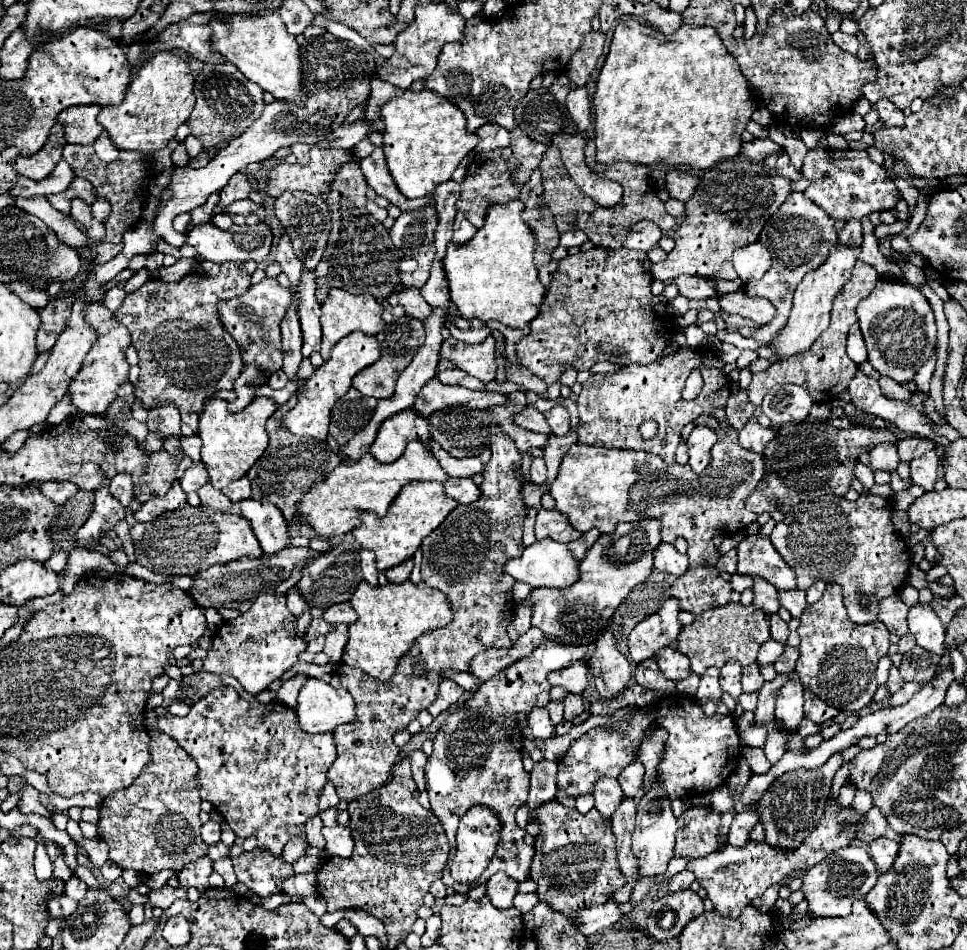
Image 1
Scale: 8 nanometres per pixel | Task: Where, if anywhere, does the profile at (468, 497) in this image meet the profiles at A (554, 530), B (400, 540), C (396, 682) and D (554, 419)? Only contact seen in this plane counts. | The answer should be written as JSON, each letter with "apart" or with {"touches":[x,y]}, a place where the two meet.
{"A":"apart","B":{"touches":[449,496]},"C":{"touches":[475,501]},"D":"apart"}

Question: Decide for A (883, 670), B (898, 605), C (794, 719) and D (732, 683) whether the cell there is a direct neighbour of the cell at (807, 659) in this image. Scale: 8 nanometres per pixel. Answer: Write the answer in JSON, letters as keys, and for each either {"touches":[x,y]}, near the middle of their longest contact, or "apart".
{"A":{"touches":[876,667]},"B":{"touches":[885,625]},"C":{"touches":[801,683]},"D":"apart"}

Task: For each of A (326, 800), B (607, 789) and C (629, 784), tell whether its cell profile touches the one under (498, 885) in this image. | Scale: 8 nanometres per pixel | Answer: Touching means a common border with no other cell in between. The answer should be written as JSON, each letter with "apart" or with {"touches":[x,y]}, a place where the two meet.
{"A":"apart","B":"apart","C":"apart"}

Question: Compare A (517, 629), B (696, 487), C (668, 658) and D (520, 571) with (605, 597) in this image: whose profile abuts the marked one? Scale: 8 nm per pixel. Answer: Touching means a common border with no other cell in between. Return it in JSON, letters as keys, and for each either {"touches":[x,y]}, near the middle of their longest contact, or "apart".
{"A":{"touches":[532,610]},"B":{"touches":[639,520]},"C":"apart","D":{"touches":[564,586]}}

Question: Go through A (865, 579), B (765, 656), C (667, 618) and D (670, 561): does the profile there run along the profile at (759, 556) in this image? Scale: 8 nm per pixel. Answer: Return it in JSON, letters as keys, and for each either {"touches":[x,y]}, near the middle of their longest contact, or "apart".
{"A":{"touches":[784,560]},"B":"apart","C":"apart","D":"apart"}

